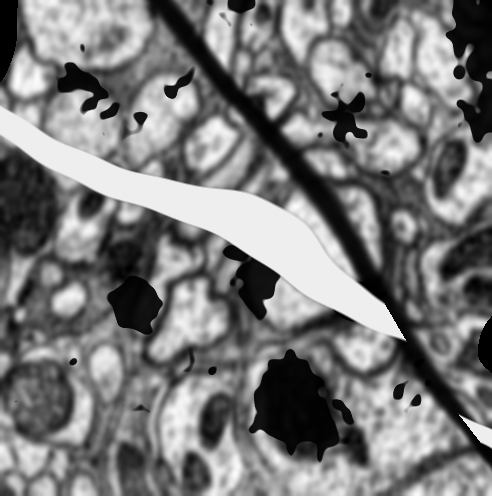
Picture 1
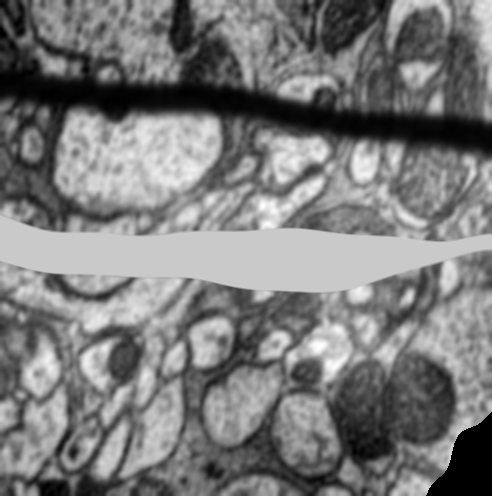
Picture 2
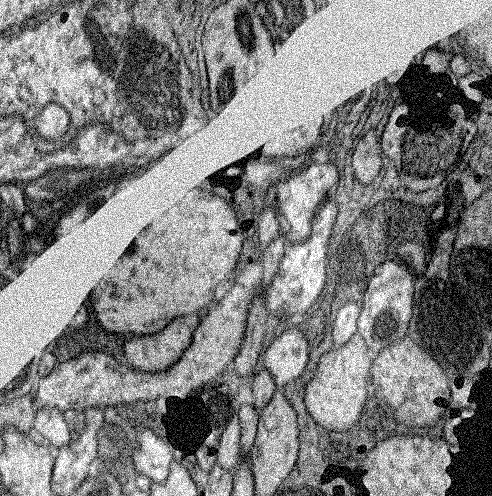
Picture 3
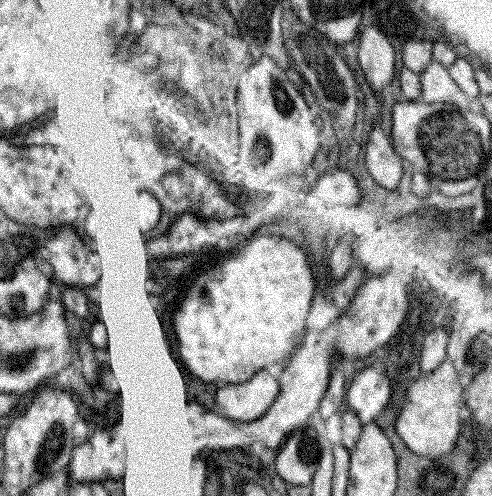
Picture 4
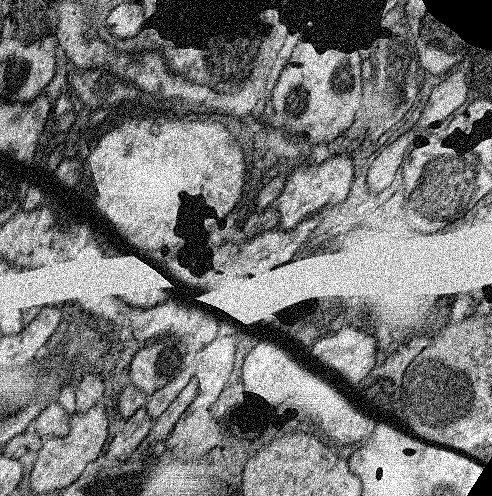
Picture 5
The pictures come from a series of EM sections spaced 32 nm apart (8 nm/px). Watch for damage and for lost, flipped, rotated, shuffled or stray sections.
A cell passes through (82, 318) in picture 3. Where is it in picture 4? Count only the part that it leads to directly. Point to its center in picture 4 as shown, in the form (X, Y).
(110, 379)

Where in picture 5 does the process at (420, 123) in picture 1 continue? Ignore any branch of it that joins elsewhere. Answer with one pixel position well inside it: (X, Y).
(9, 320)

